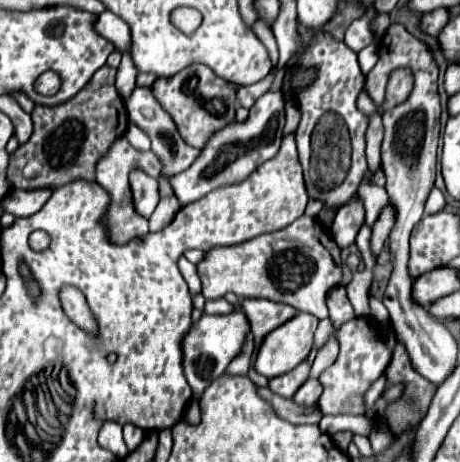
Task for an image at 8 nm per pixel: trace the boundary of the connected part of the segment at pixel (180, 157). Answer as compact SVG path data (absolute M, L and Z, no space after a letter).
M138 86L138 88L132 92L132 96L130 96L130 100L126 102L126 106L128 106L128 116L130 116L130 120L132 120L134 124L138 124L142 130L148 132L148 136L150 136L150 140L152 140L152 152L158 154L160 160L162 160L162 164L164 164L164 170L162 170L158 182L160 182L160 196L168 196L168 194L172 194L172 188L170 188L170 184L166 182L166 178L172 176L172 174L178 174L178 172L186 170L186 168L200 156L200 150L184 144L184 140L182 140L182 138L178 136L178 132L176 132L176 126L174 126L172 118L160 108L160 104L156 102L156 98L154 98L154 94L152 94L150 88Z

